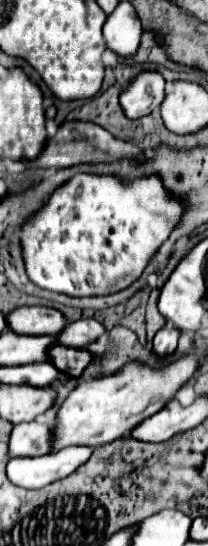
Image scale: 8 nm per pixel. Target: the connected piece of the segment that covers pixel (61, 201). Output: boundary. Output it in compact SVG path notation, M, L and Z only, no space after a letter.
M78 174L74 176L70 182L66 182L64 186L60 186L52 198L48 200L48 204L24 226L20 240L22 240L22 248L24 248L24 262L26 262L26 274L28 278L38 284L40 288L52 290L52 292L60 292L60 294L68 294L68 296L108 296L114 292L124 290L126 286L130 286L134 280L138 280L138 276L142 274L142 270L146 268L146 264L150 262L150 256L158 250L158 246L168 238L168 234L174 230L174 226L178 224L182 212L186 208L186 202L178 202L174 200L162 186L158 176L152 178L144 178L144 180L134 180L132 184L122 182L116 176L92 176L92 174Z

